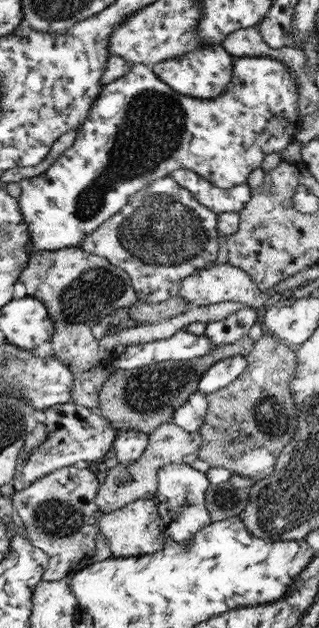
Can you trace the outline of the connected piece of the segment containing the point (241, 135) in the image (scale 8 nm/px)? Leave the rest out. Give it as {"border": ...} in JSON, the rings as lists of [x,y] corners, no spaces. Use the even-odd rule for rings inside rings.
{"border":[[[273,56],[237,58],[232,80],[224,93],[213,99],[181,95],[148,65],[132,63],[132,68],[123,77],[103,85],[102,93],[84,125],[79,127],[73,145],[60,154],[42,177],[18,182],[22,189],[18,198],[20,211],[32,235],[28,251],[33,254],[78,246],[89,233],[128,206],[137,191],[176,170],[196,172],[220,188],[245,184],[247,177],[261,167],[265,155],[279,154],[296,141],[303,126],[298,112],[298,97],[298,83],[294,75],[283,60]]]}

